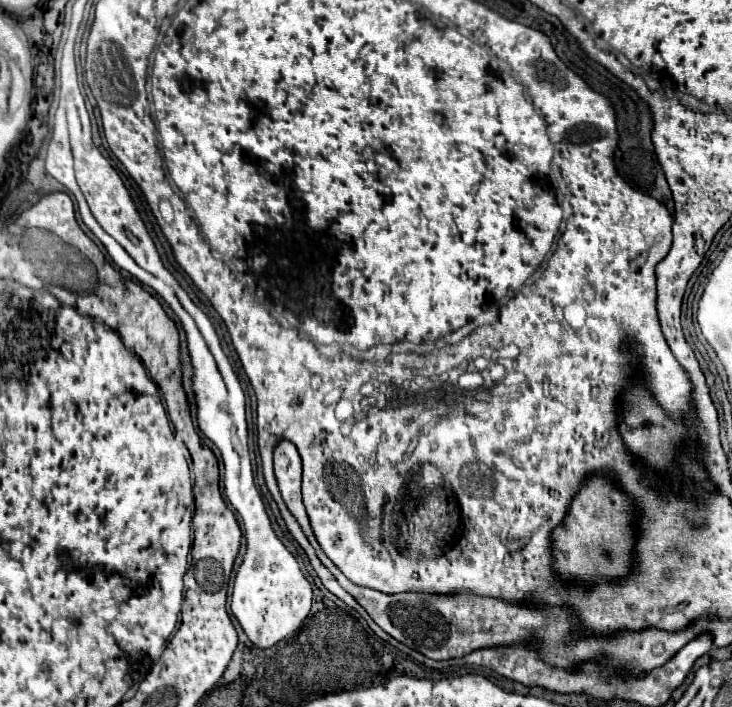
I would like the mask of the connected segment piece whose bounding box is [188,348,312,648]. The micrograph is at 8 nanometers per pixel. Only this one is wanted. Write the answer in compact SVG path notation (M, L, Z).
M188 348L188 354L194 368L192 392L196 400L198 428L208 440L216 444L216 448L222 454L224 494L232 504L232 508L242 516L248 542L244 562L236 574L230 608L254 648L272 648L288 634L299 630L304 618L310 614L312 587L302 574L296 558L276 538L270 526L270 520L262 504L262 495L254 484L248 448L247 421L246 428L240 428L240 438L238 438L236 422L240 420L238 416L232 414L232 404L228 404L228 390L224 388L224 380L220 380L220 372L216 372L218 364L212 360L208 348Z

